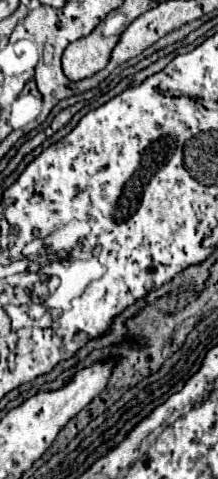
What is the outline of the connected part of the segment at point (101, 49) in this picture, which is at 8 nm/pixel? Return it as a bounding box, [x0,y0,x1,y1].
[63,22,119,82]

